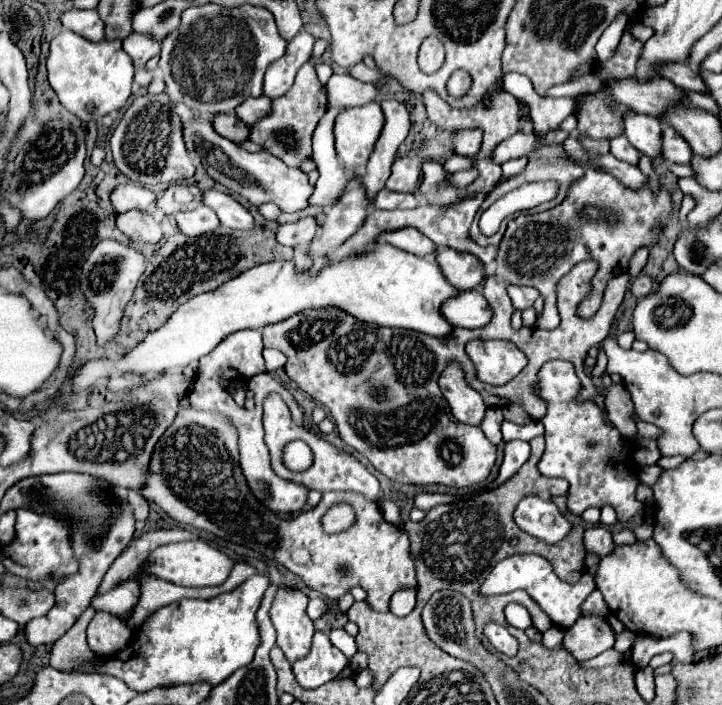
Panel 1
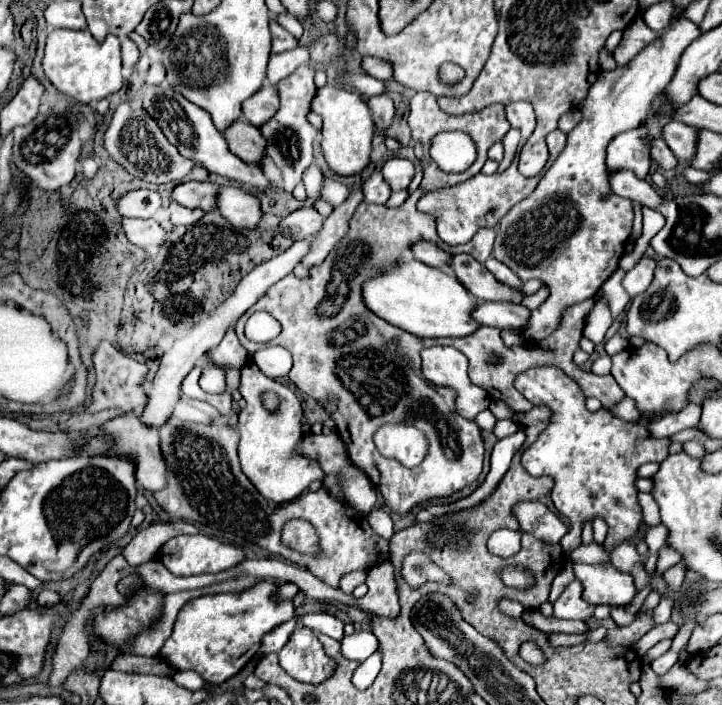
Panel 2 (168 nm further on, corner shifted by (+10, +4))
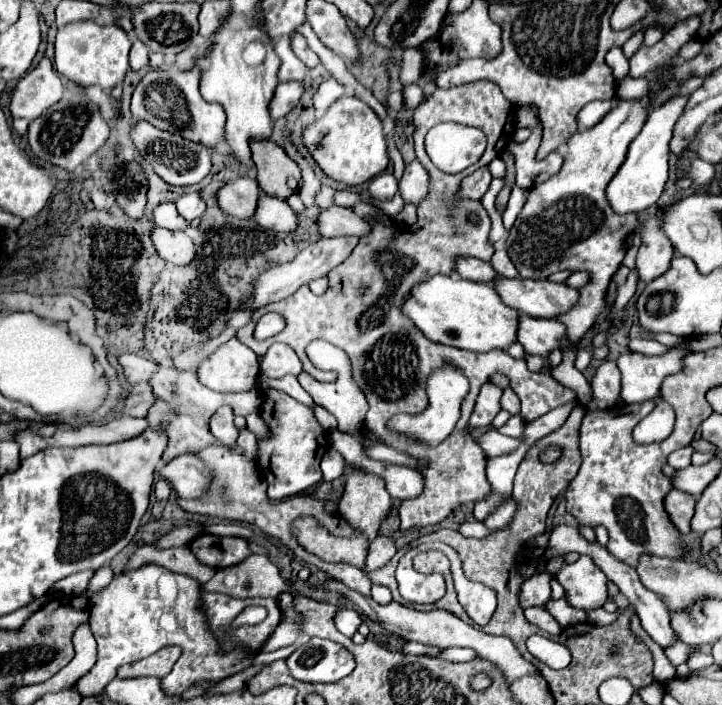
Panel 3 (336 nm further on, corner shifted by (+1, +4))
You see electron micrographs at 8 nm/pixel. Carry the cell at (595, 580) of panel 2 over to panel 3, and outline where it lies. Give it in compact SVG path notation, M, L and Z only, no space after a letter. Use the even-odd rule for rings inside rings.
M580 556L578 562L562 566L558 582L564 586L570 604L576 608L594 610L602 608L608 600L608 580L588 556Z

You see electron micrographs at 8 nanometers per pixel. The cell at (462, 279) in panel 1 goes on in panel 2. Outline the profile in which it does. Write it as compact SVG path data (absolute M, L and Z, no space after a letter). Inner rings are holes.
M469 254L453 256L451 268L465 288L479 298L479 302L521 304L523 300L523 292L519 288L509 288L507 284L497 282L497 278Z

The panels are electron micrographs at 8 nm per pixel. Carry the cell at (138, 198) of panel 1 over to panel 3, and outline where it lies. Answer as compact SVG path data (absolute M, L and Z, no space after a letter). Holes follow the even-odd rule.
M162 202L154 208L154 224L168 230L184 230L186 220L178 214L176 206L170 202Z

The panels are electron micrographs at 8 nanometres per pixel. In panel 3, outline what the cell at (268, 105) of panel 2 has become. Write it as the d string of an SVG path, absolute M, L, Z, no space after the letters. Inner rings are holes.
M284 82L278 84L272 100L270 100L270 118L276 122L278 118L284 118L298 102L302 96L302 84L300 82Z

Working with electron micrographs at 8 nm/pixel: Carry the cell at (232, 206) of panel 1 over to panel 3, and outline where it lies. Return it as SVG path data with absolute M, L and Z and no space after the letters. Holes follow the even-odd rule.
M266 192L260 194L258 198L258 206L256 212L252 216L252 220L262 226L262 228L270 228L276 232L288 232L296 228L296 214L294 210L286 204L286 200L268 196Z

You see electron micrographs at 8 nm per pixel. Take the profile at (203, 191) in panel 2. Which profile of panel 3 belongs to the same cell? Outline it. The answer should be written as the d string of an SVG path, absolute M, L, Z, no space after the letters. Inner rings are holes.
M236 178L216 192L220 210L234 218L252 218L258 196L260 190L254 178Z

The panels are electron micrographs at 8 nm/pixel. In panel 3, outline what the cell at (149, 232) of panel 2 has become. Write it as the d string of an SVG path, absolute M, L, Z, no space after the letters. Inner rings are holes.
M154 226L150 238L158 254L172 264L188 264L194 258L192 238L188 238L184 232L170 232Z

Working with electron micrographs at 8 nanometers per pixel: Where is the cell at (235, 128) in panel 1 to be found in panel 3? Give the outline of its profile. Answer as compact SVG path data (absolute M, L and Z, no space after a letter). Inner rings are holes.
M252 140L252 160L258 170L258 184L266 194L286 198L300 186L300 170L286 156L282 146L266 140Z

